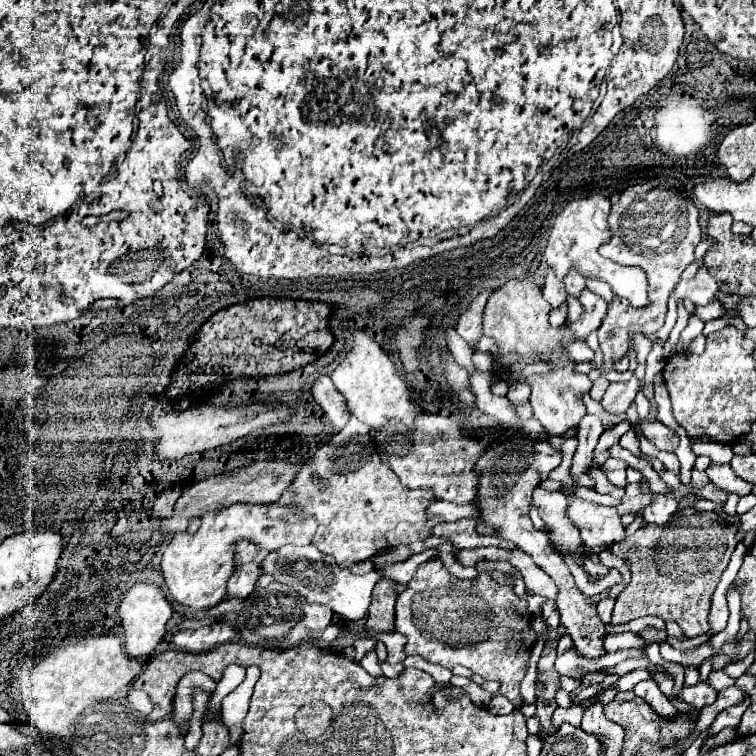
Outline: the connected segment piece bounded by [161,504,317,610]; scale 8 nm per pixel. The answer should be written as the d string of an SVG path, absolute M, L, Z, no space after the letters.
M233 504L225 510L217 512L207 512L201 516L201 528L197 534L187 534L179 532L173 536L171 544L163 552L161 560L161 570L165 576L165 584L173 596L183 606L189 606L193 610L209 610L223 602L227 598L227 582L233 574L233 554L235 554L236 542L239 538L249 538L253 544L265 550L279 550L283 544L295 544L295 546L305 546L311 544L311 538L315 536L317 524L313 524L313 516L301 516L299 522L285 522L285 520L271 520L267 518L267 506L261 504Z

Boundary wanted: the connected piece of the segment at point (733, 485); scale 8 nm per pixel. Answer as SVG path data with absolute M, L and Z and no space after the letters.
M711 464L706 473L711 482L729 494L735 493L743 497L751 492L751 484L737 476L729 464Z

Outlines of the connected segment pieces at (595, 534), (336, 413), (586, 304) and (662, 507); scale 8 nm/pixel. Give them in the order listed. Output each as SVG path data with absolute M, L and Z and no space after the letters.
M569 498L567 516L581 532L581 540L587 548L623 542L627 538L625 526L615 508L605 508L579 498Z
M321 376L321 378L313 384L311 394L313 394L313 398L319 402L319 406L325 410L327 418L331 420L331 424L333 424L337 430L341 430L341 428L347 424L351 412L349 412L349 406L347 406L347 402L345 402L345 398L335 390L331 378L329 378L329 376Z
M585 290L578 298L583 306L583 314L577 322L569 324L569 330L573 332L573 336L585 340L589 336L589 332L597 330L607 314L607 302L603 298L599 298L597 294L593 294L591 290Z
M663 494L653 496L653 504L643 510L647 524L667 524L671 520L671 516L677 512L679 512L677 500L663 496Z

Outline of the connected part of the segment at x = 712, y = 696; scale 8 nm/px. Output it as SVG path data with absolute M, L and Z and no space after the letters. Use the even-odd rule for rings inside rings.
M699 682L697 686L683 686L681 694L679 694L679 700L687 702L687 704L693 704L695 708L703 708L707 704L713 704L717 700L717 690L711 688L709 684L703 684Z

